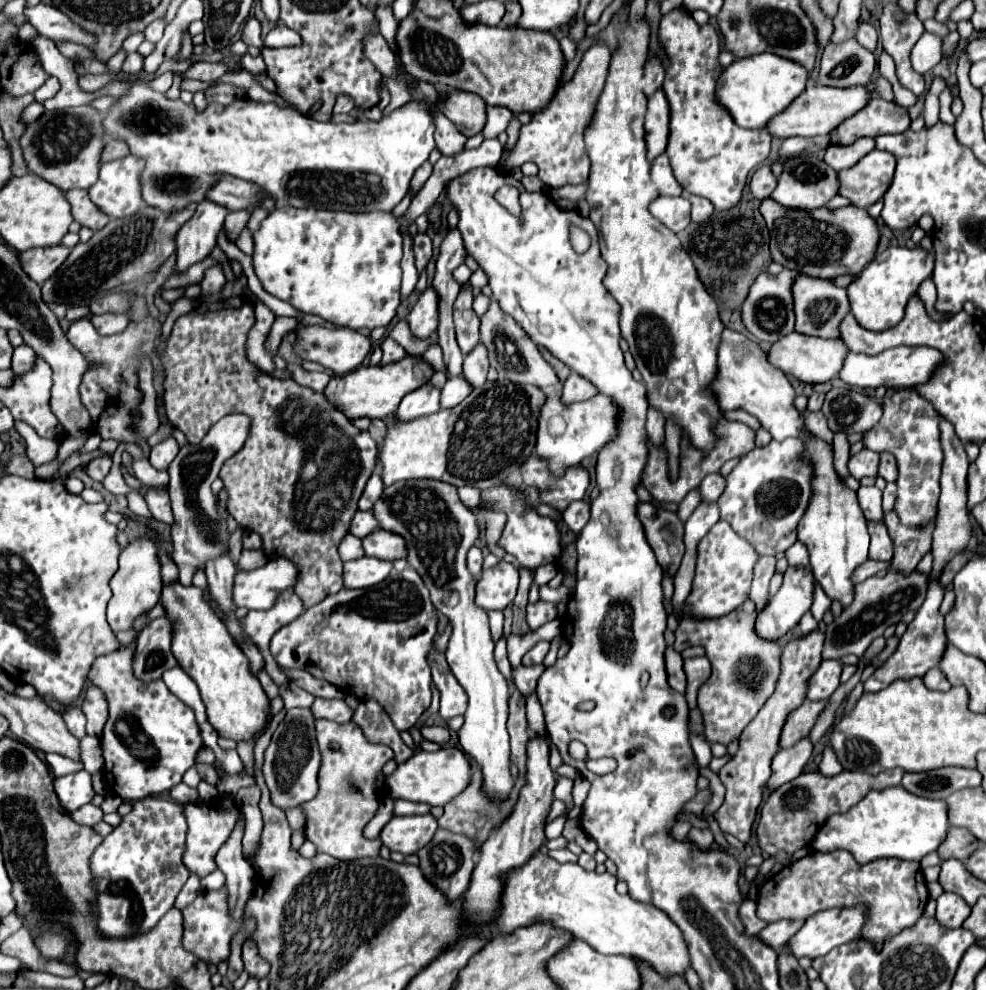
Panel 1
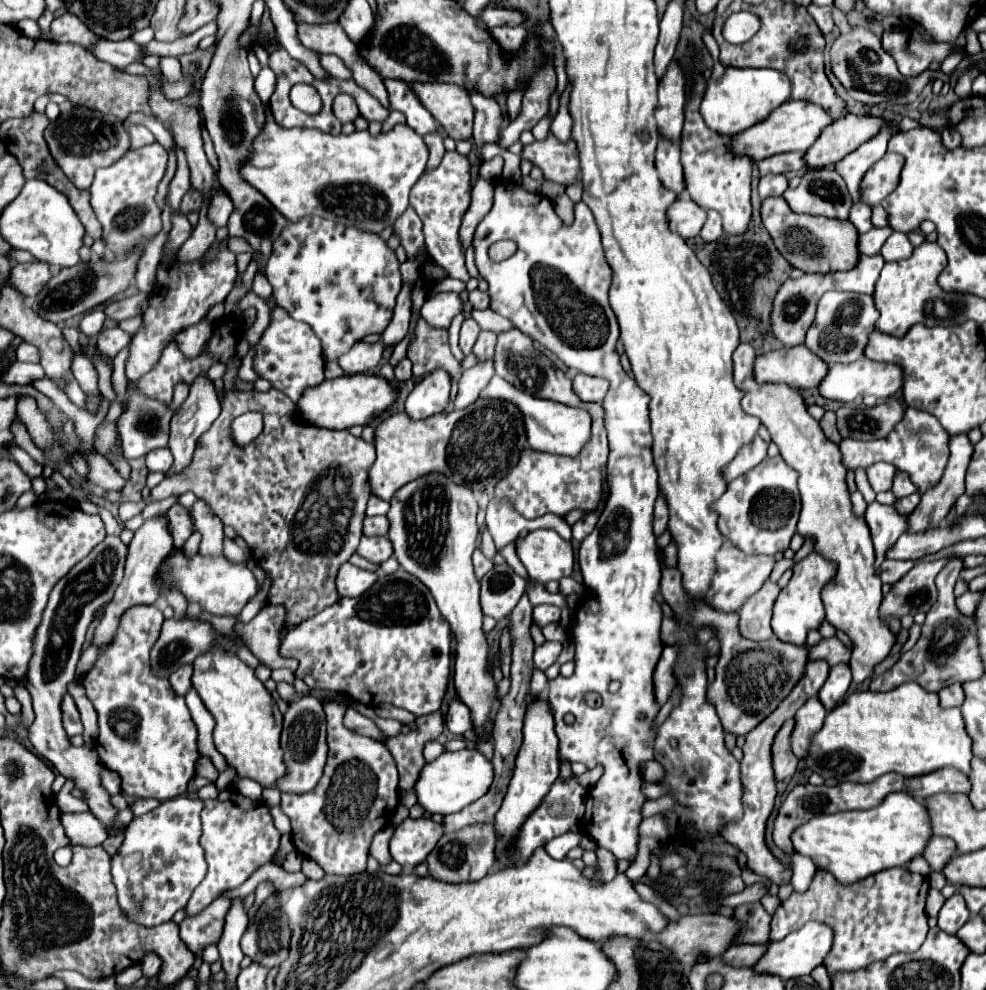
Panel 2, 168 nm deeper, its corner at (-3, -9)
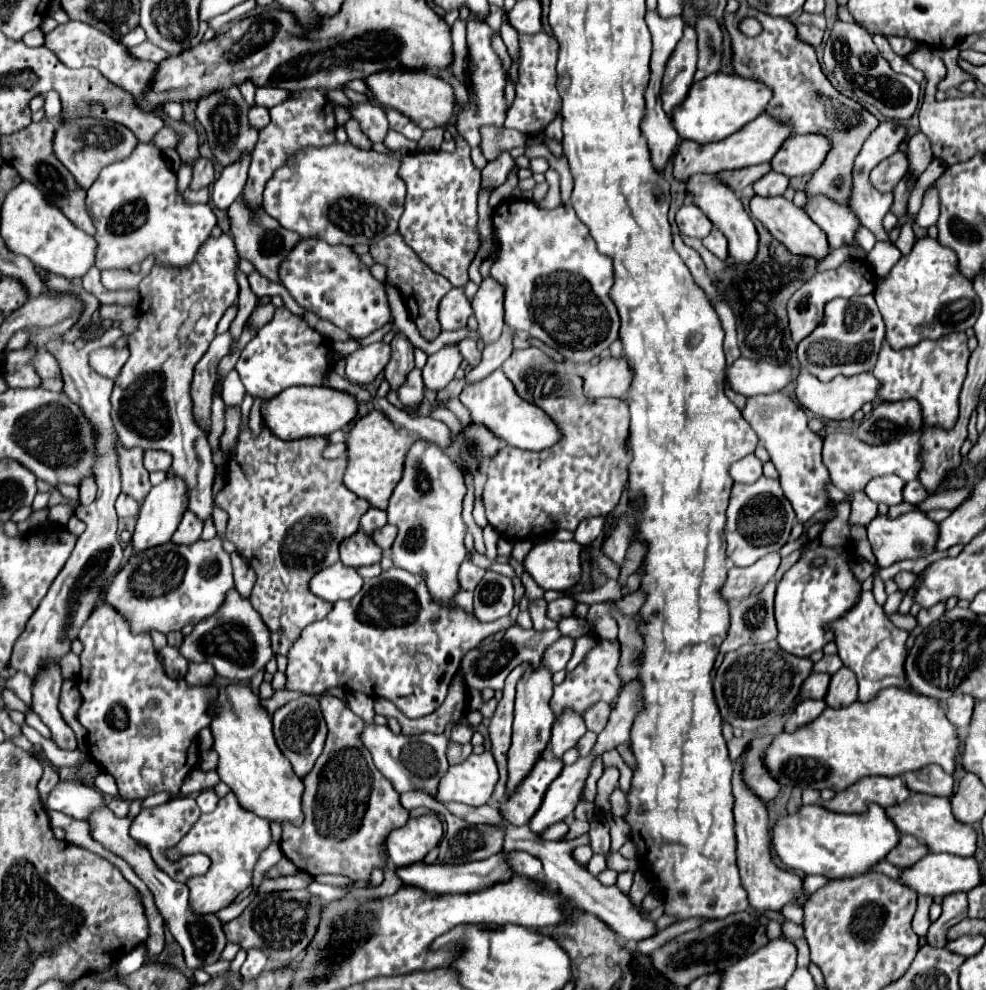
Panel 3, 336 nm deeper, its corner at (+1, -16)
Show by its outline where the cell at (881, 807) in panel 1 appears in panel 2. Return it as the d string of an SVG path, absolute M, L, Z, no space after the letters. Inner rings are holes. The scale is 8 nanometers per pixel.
M898 791L898 793L890 793L878 807L872 807L866 811L842 811L834 815L814 817L812 821L796 829L796 833L792 835L792 843L794 843L796 853L810 857L820 869L832 871L832 875L840 883L852 883L884 869L906 867L914 857L924 853L930 837L932 837L932 821L930 821L926 805L916 801L906 791Z

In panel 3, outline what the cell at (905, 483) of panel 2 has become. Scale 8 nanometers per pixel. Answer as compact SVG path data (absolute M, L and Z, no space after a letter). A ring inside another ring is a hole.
M912 480L912 482L908 482L906 484L906 488L904 488L904 500L906 502L910 502L910 504L920 504L924 498L928 498L928 492L926 492L926 488L920 484L920 480Z

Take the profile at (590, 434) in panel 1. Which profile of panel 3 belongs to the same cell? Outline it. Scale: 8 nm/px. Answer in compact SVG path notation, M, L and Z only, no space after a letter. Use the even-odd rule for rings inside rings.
M494 370L484 380L466 384L458 398L470 410L470 416L476 424L486 426L494 436L498 436L508 446L538 452L550 448L560 440L560 432L556 432L556 424L552 424L550 416L542 412L538 406L522 400L502 370Z

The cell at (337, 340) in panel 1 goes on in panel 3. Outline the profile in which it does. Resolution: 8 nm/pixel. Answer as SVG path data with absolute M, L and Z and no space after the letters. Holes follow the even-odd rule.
M376 342L364 348L358 348L346 358L346 378L354 384L370 384L390 360L390 344Z

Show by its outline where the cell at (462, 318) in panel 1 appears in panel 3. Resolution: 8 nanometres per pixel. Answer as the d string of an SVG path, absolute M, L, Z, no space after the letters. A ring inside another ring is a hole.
M464 338L464 340L462 340L458 346L460 346L460 352L462 352L464 360L466 360L470 366L476 366L476 364L480 362L482 352L478 350L476 340L472 340L472 338Z

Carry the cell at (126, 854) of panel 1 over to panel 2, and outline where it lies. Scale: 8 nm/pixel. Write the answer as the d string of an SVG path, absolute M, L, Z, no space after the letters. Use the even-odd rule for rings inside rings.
M176 797L172 801L160 803L154 811L146 815L134 817L132 823L126 827L124 843L120 845L118 853L112 855L112 877L118 889L120 909L128 921L144 925L144 927L156 927L160 923L170 921L178 909L186 907L194 887L206 875L204 851L198 845L200 811L202 811L202 801L190 801L186 797Z

